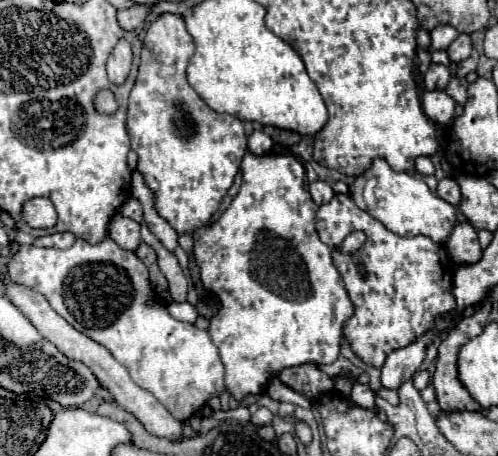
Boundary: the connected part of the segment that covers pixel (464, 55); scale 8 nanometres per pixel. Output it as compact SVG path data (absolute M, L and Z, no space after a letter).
M460 33L460 35L452 41L452 45L450 45L446 51L448 51L450 59L456 61L456 63L468 59L470 53L472 53L472 41L470 41L470 35L468 35L468 33Z

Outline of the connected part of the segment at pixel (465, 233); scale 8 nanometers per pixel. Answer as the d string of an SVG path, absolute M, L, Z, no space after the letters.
M458 223L452 235L446 241L446 249L450 257L460 265L478 263L482 257L482 249L478 241L478 233L470 223Z

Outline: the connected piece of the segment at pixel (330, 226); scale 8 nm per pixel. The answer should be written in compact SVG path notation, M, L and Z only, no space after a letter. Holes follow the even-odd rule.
M336 195L330 203L322 205L316 213L316 231L320 239L332 249L332 259L336 269L340 271L344 285L348 289L348 295L354 303L354 315L344 323L344 337L348 339L350 347L354 353L368 365L382 367L386 355L392 349L400 349L408 343L412 343L420 333L428 331L432 327L432 321L436 315L448 313L456 307L454 297L452 297L452 277L454 277L454 265L450 257L446 255L444 245L434 243L430 237L418 235L418 237L400 237L392 231L388 231L378 219L362 211L360 207L354 205L354 199L350 195ZM352 231L364 231L366 233L366 243L354 253L354 255L344 255L338 253L336 247L344 241L344 237ZM358 263L362 263L366 269L364 273L358 271Z

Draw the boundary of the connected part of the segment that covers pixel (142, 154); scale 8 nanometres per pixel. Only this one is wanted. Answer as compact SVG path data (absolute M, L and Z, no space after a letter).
M162 13L146 31L142 63L128 103L128 131L138 153L138 171L156 193L158 213L178 235L192 233L216 213L246 153L244 125L234 115L210 109L186 81L188 57L194 53L184 17Z

